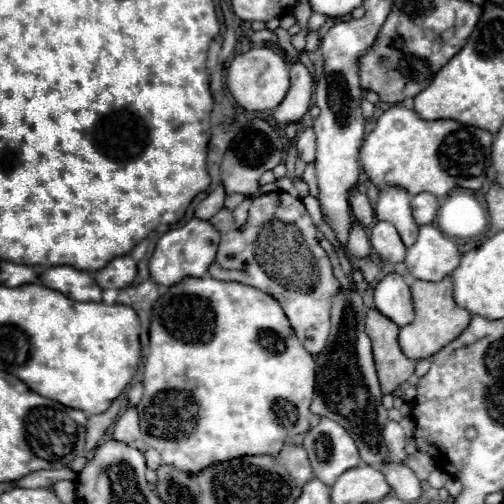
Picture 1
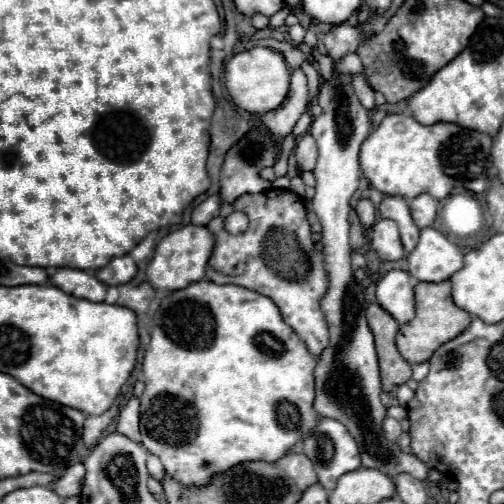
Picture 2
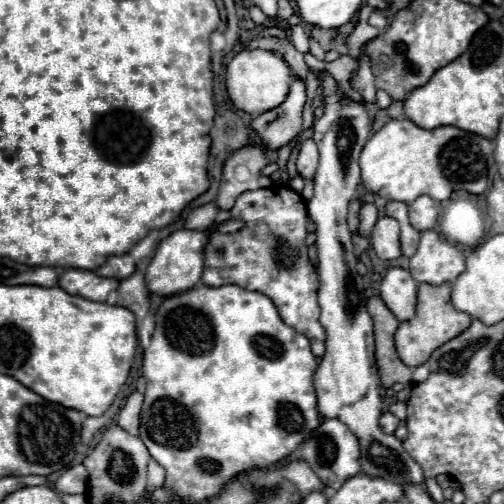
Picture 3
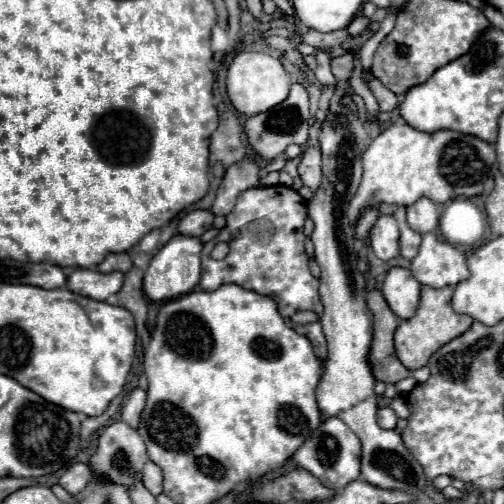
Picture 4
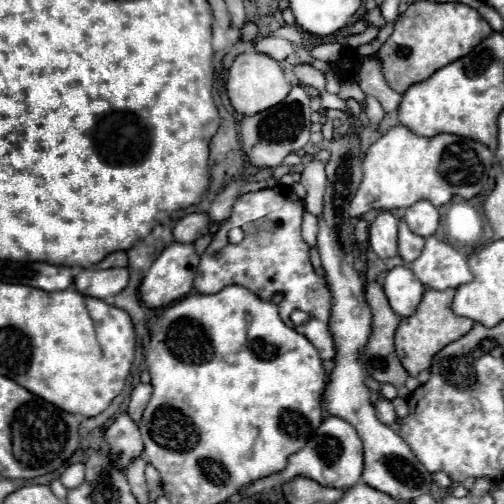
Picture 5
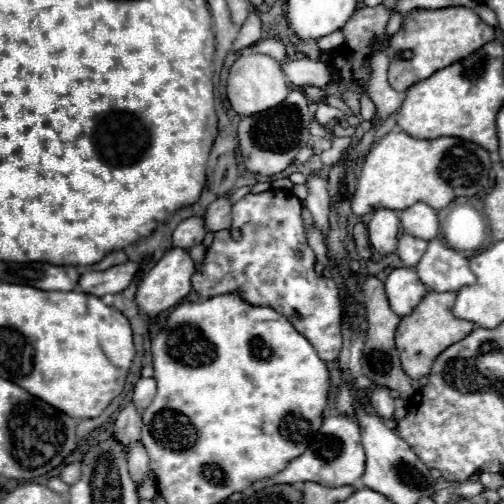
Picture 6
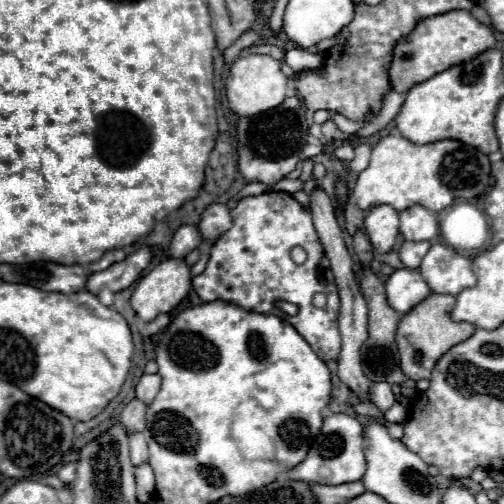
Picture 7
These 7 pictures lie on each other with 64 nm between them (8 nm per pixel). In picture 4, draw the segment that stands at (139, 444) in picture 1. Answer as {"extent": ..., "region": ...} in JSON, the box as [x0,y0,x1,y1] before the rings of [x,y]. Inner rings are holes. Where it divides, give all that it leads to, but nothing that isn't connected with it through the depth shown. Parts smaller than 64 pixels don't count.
{"extent":[122,388,146,428],"region":[[[136,388],[132,390],[132,394],[128,396],[128,402],[126,406],[122,408],[122,420],[132,426],[132,428],[138,428],[138,422],[140,422],[140,414],[144,410],[144,404],[146,404],[146,392],[142,388]]]}

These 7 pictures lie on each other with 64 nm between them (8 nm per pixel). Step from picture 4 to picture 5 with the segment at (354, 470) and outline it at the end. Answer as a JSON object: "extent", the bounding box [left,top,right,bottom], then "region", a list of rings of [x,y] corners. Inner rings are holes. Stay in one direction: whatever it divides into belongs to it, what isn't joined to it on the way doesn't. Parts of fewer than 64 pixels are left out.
{"extent":[256,416,364,488],"region":[[[328,416],[324,418],[324,422],[320,424],[320,428],[314,432],[312,440],[308,440],[308,444],[302,448],[302,452],[296,452],[288,458],[288,466],[278,472],[272,474],[268,478],[262,478],[256,484],[256,488],[276,488],[286,480],[292,480],[296,476],[306,476],[316,480],[322,486],[330,486],[330,488],[350,488],[354,484],[360,482],[360,474],[362,474],[362,464],[364,464],[364,454],[362,454],[362,440],[358,438],[356,430],[342,418],[336,416]]]}

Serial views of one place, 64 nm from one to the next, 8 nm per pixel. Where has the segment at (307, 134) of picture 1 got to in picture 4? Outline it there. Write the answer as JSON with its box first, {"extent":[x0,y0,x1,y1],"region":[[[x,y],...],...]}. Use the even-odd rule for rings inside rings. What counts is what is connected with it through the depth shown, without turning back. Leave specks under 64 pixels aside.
{"extent":[298,146,322,190],"region":[[[304,146],[302,160],[298,164],[298,174],[310,190],[316,190],[322,180],[322,168],[320,168],[320,150],[316,146]]]}

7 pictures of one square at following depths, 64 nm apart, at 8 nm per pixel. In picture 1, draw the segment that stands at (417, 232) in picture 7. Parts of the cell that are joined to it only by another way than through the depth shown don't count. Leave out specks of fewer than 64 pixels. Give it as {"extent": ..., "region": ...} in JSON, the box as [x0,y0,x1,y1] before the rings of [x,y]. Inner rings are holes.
{"extent":[412,192,438,224],"region":[[[420,192],[412,198],[412,214],[416,224],[430,224],[438,212],[438,198],[430,192]]]}

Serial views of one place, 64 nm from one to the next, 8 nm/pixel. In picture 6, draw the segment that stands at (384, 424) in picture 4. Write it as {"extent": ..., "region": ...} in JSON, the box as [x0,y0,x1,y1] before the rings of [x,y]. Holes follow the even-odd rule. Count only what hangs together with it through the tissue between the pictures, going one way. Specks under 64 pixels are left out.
{"extent":[370,388,394,420],"region":[[[374,388],[372,396],[370,396],[370,402],[372,402],[372,406],[374,406],[374,410],[376,410],[376,414],[380,418],[384,418],[384,420],[392,418],[392,414],[394,414],[394,400],[390,398],[390,392],[386,388]]]}

